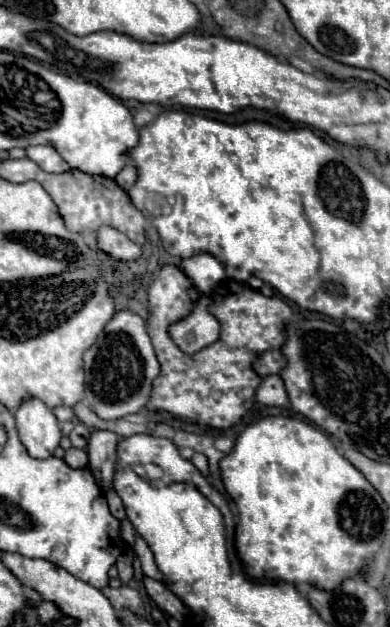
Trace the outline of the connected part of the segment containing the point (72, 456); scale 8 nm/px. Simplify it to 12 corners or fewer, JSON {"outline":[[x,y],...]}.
{"outline":[[67,450],[63,460],[71,468],[89,464],[85,450]]}

